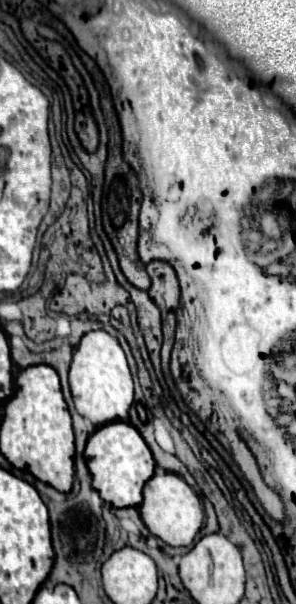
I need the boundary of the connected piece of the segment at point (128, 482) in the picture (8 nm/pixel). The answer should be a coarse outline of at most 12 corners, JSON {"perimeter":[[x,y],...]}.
{"perimeter":[[130,423],[98,427],[84,455],[112,507],[138,507],[156,461]]}

